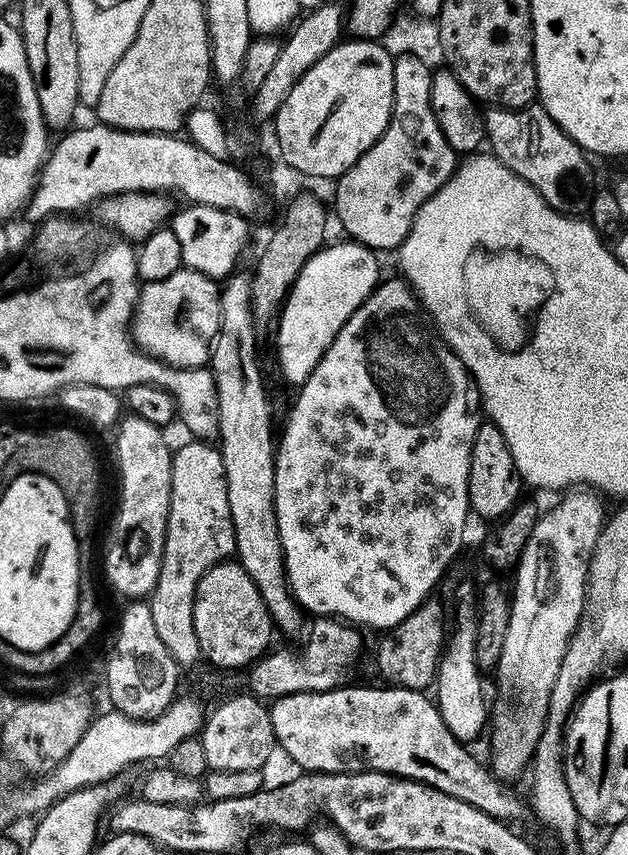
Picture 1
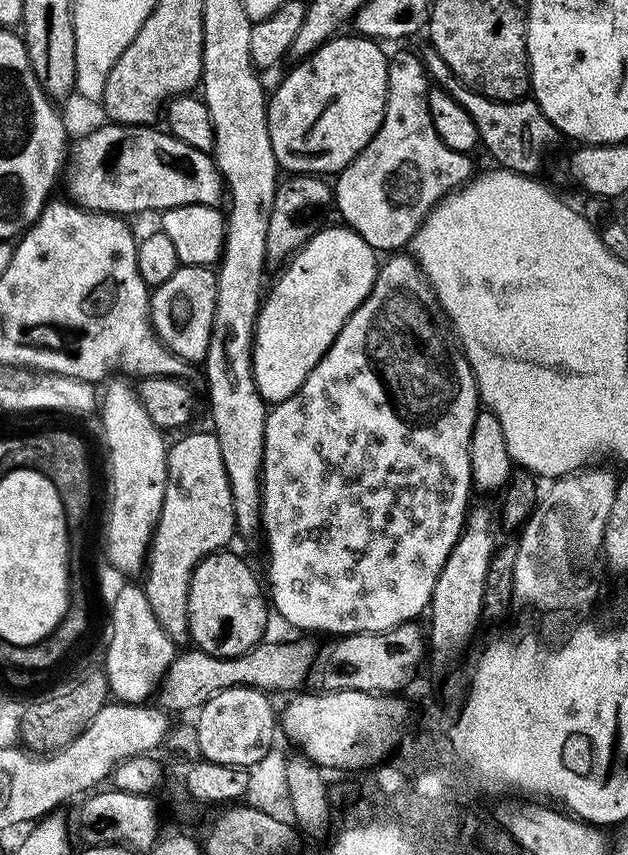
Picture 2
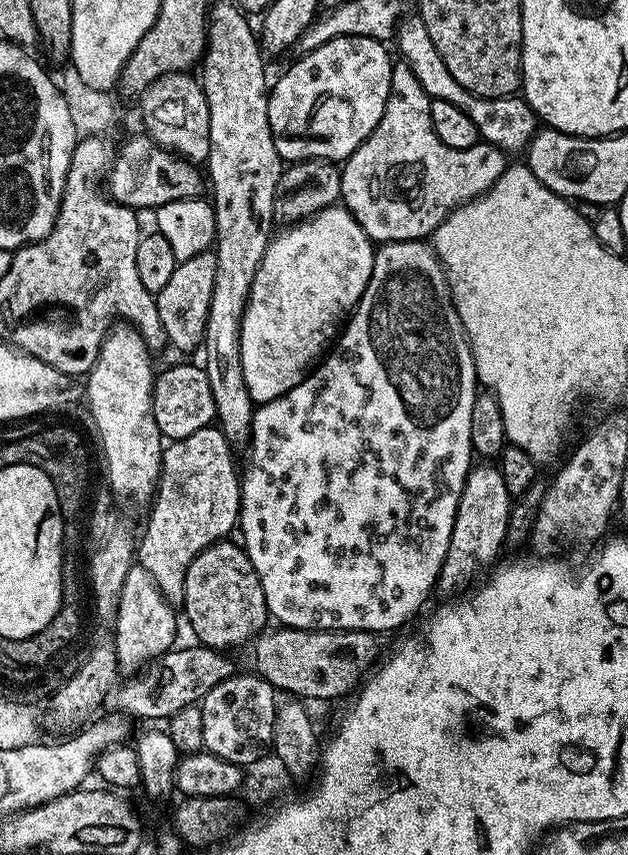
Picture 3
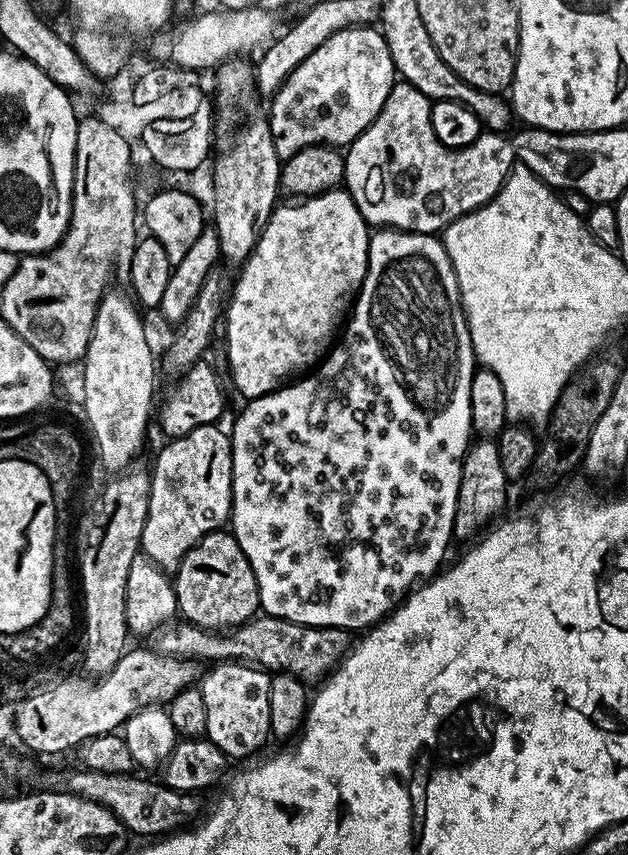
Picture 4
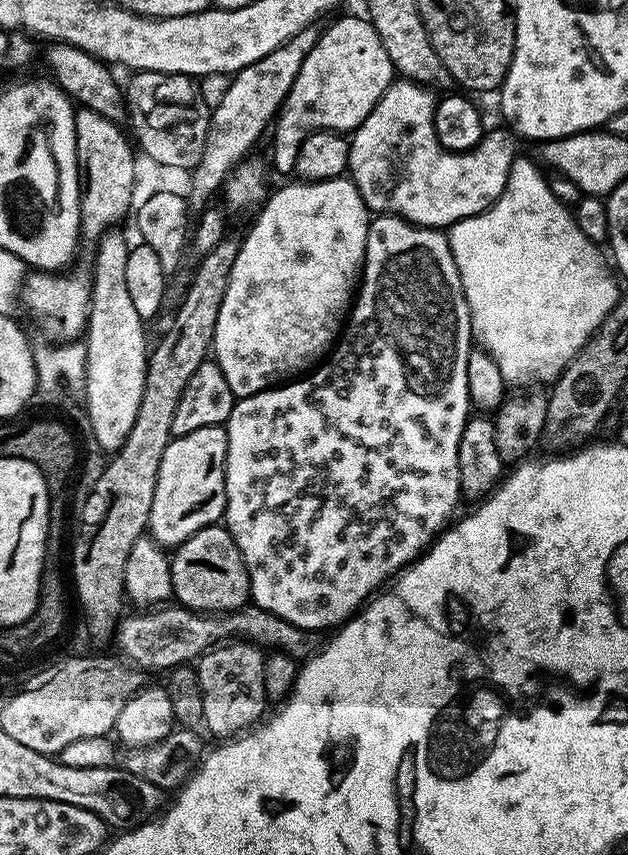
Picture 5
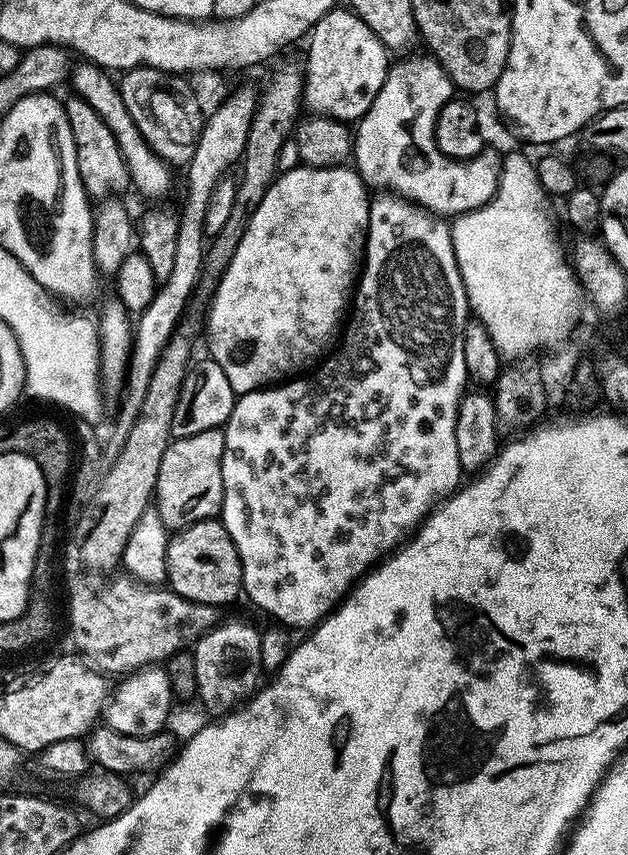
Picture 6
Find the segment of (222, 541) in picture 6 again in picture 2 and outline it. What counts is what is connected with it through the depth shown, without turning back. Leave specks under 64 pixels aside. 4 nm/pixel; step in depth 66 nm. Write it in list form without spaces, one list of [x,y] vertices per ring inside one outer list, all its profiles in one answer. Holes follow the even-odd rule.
[[[232,550],[211,552],[194,570],[188,595],[188,635],[206,654],[234,658],[246,654],[265,639],[270,604],[252,568]]]

